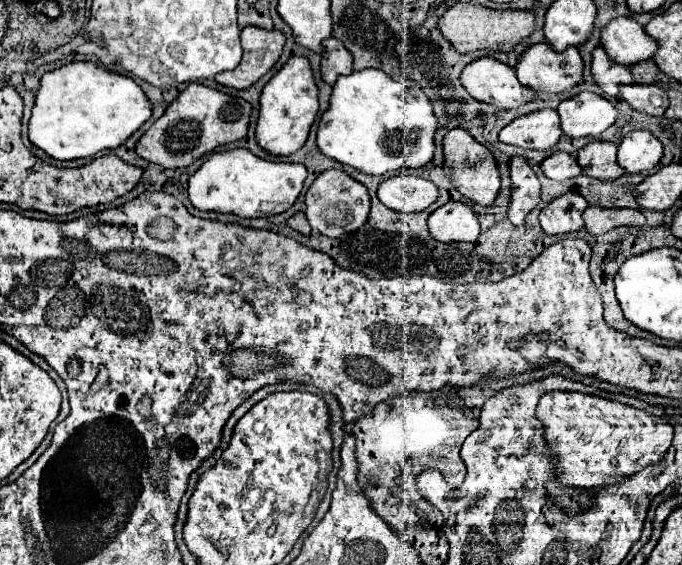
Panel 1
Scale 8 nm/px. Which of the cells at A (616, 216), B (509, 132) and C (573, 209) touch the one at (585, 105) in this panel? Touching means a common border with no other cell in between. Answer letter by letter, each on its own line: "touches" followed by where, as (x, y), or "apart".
A: apart
B: touches (560, 121)
C: apart

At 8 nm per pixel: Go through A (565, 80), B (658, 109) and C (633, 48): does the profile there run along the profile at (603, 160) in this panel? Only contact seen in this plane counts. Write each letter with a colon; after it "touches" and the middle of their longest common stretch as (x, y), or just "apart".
A: apart
B: apart
C: apart

